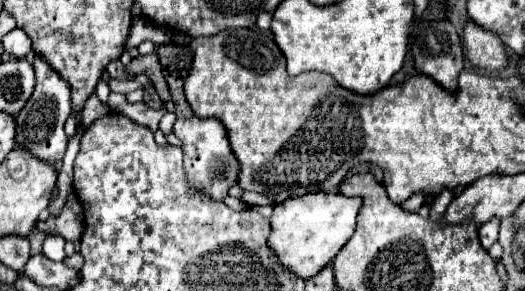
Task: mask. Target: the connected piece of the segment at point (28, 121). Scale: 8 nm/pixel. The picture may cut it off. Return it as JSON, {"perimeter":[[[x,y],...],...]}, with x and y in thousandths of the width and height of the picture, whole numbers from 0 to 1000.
{"perimeter":[[[69,192],[69,206],[65,206],[65,241],[69,241],[69,309],[30,405],[30,502],[46,509],[61,536],[69,536],[91,564],[103,564],[126,522],[130,474],[122,460],[122,419],[137,392],[133,296],[76,192]]]}

